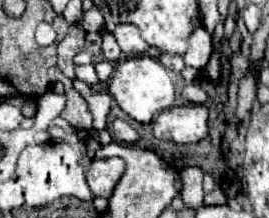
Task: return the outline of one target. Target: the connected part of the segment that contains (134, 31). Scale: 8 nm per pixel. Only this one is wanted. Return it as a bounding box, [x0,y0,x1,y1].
[113,23,149,55]

